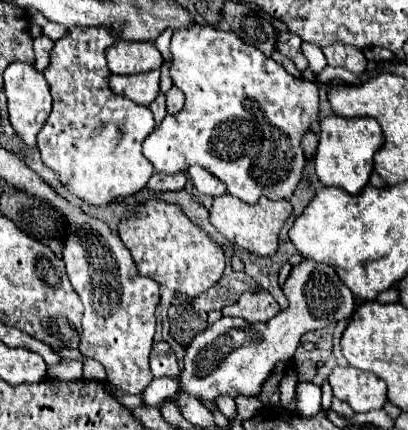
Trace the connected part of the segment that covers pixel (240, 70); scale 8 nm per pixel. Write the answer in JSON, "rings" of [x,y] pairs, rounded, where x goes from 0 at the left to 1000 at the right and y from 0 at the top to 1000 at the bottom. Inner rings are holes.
{"rings":[[[480,56],[461,70],[431,70],[417,112],[426,130],[417,177],[456,219],[456,242],[431,270],[407,270],[348,335],[353,363],[373,377],[377,395],[431,405],[485,381],[544,419],[559,433],[559,451],[608,474],[642,456],[662,465],[716,460],[750,386],[735,326],[760,302],[765,284],[779,284],[779,200],[711,177],[632,112],[598,102],[569,74],[544,74],[520,60]]]}

